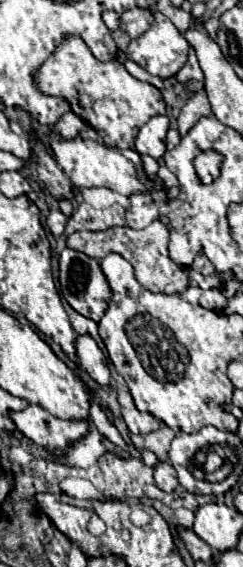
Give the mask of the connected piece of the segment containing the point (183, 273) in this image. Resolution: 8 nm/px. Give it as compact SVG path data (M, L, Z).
M154 221L146 229L134 231L130 227L112 227L106 231L76 231L68 235L66 245L70 249L76 249L88 257L102 259L108 253L118 253L122 255L136 271L136 279L140 281L142 287L146 287L152 293L184 293L188 287L188 273L190 269L176 265L168 257L168 229L160 223Z

